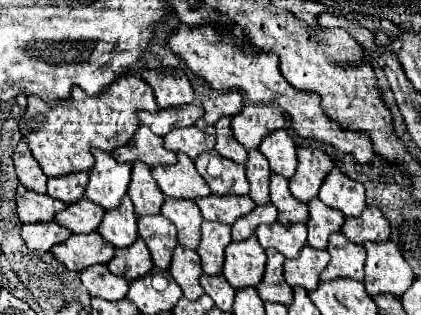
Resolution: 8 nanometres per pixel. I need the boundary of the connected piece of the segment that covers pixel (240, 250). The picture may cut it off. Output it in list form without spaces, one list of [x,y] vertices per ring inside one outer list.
[[[250,236],[244,242],[230,242],[226,246],[222,274],[232,288],[240,290],[246,286],[256,286],[262,280],[264,266],[266,252],[256,236]]]

